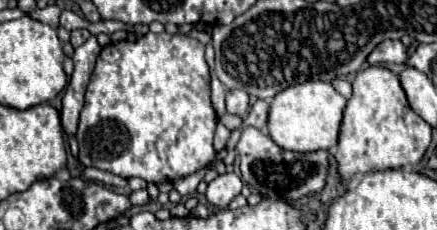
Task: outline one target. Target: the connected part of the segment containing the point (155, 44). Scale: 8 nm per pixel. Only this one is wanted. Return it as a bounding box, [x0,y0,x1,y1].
[77,32,227,184]

